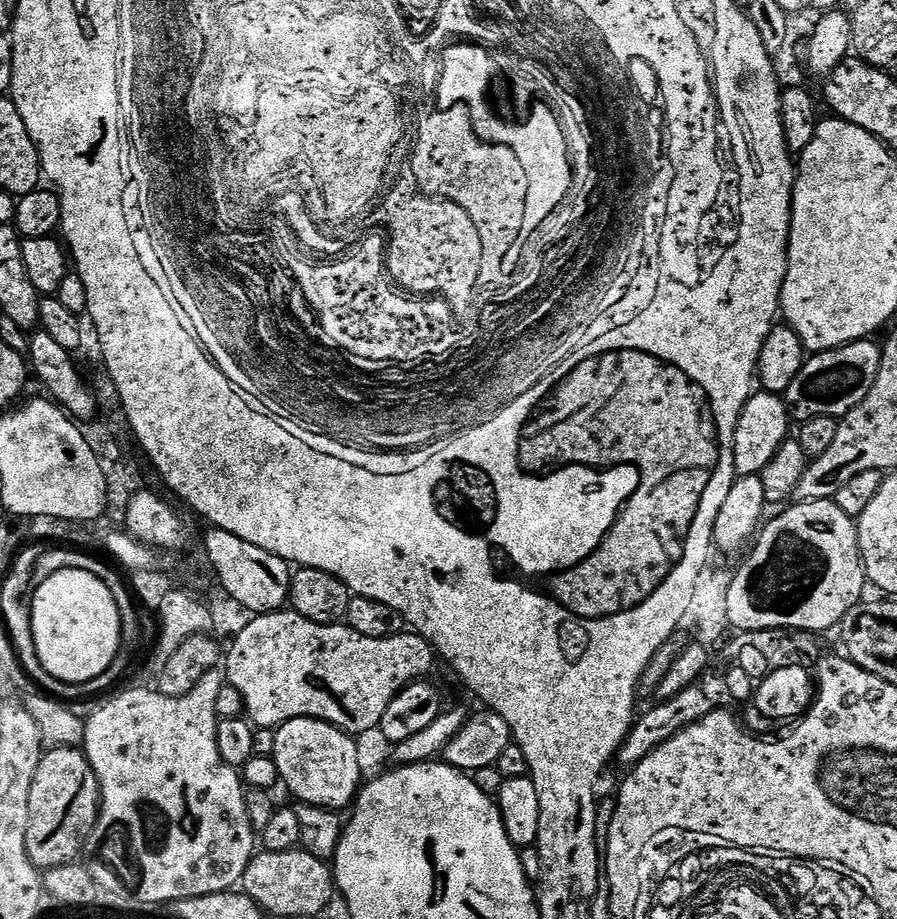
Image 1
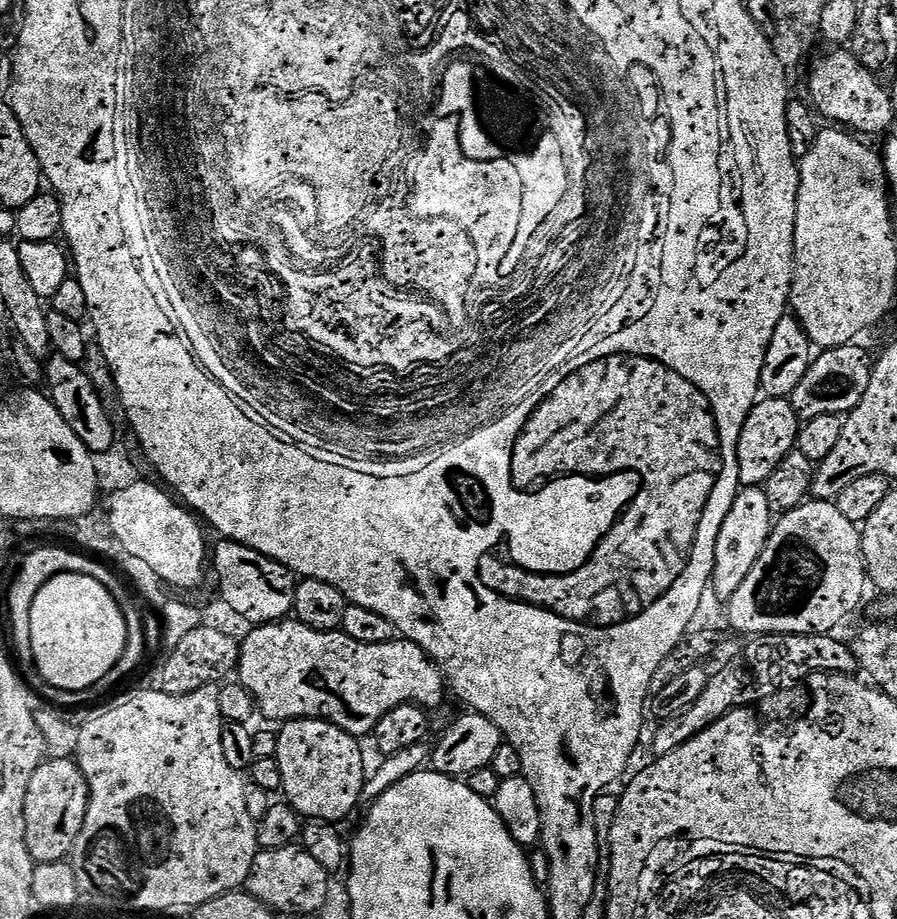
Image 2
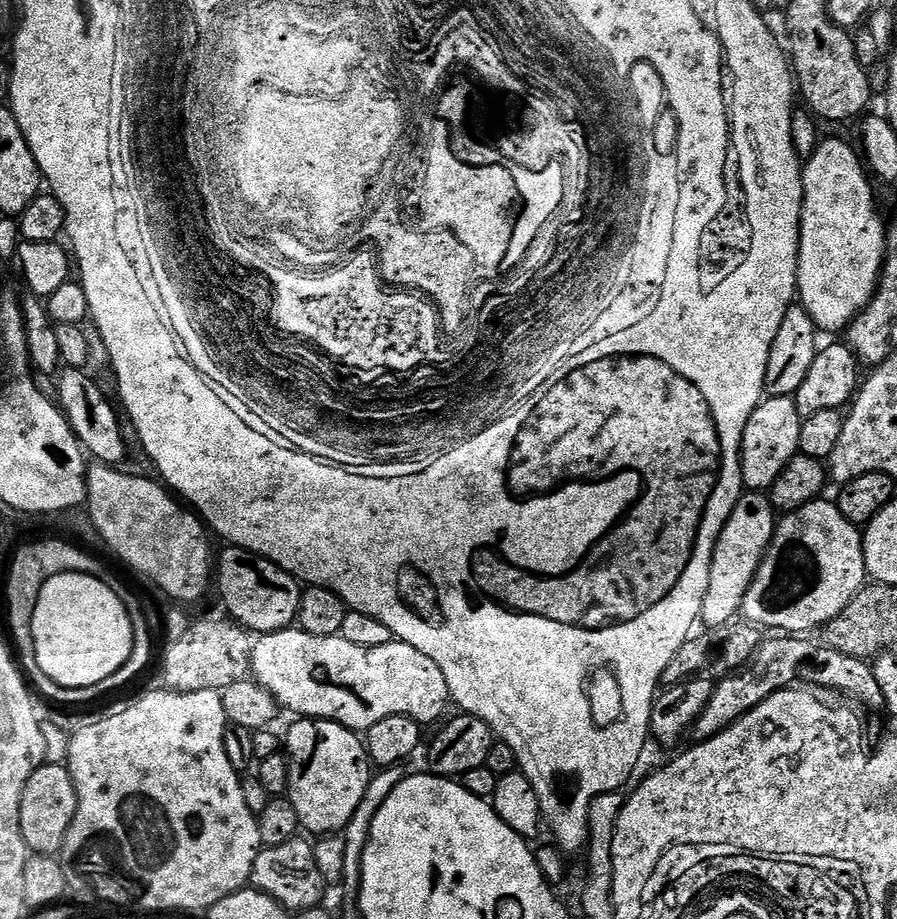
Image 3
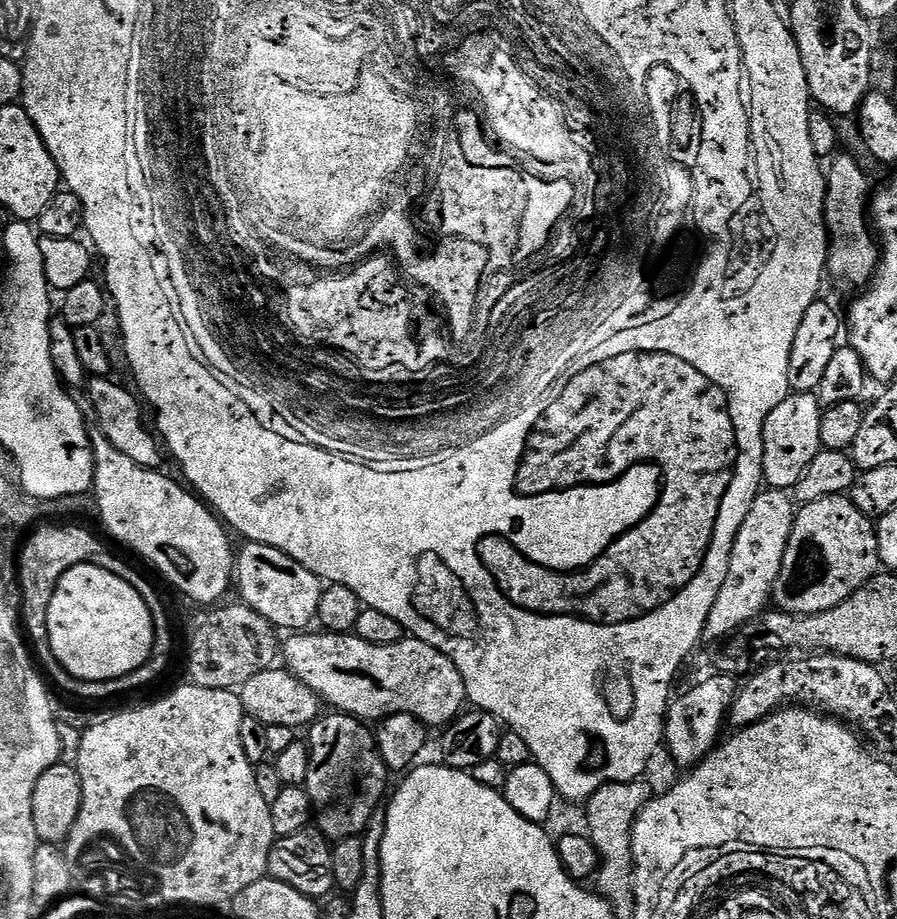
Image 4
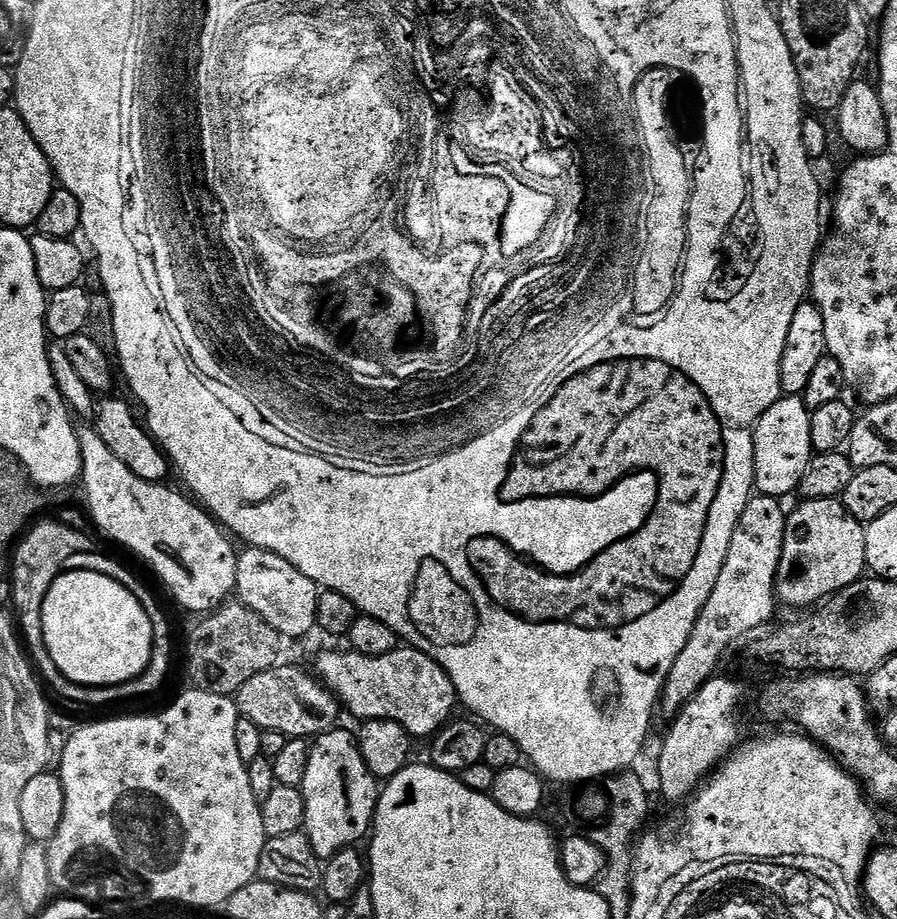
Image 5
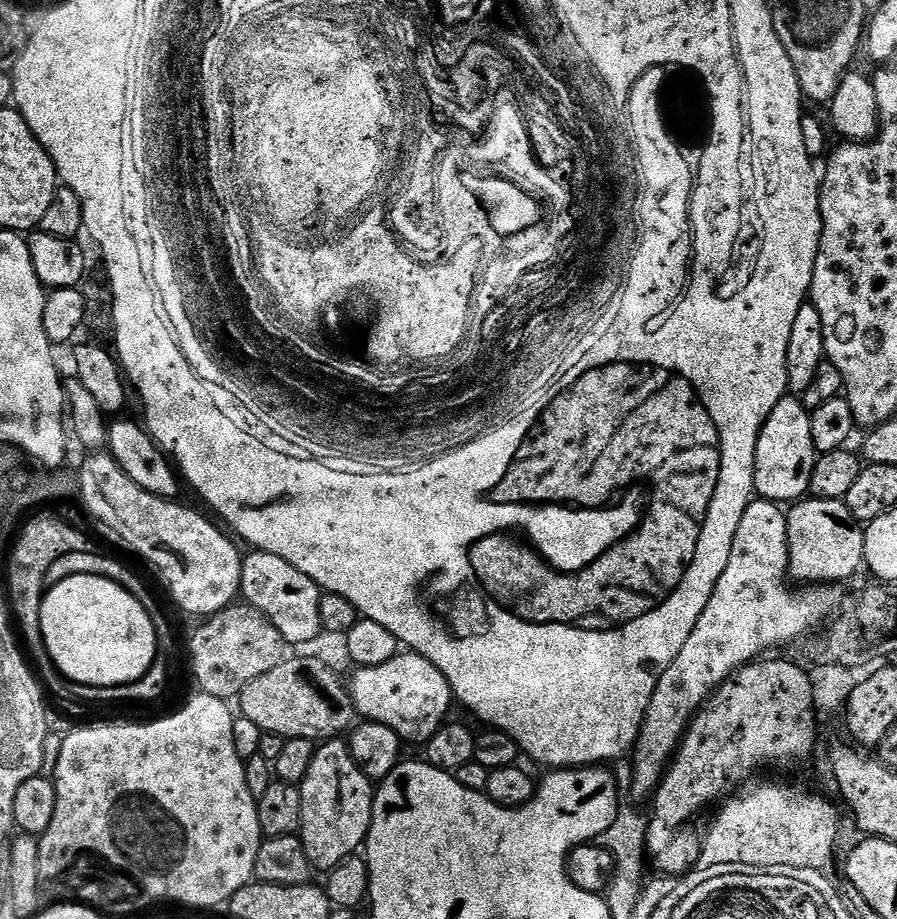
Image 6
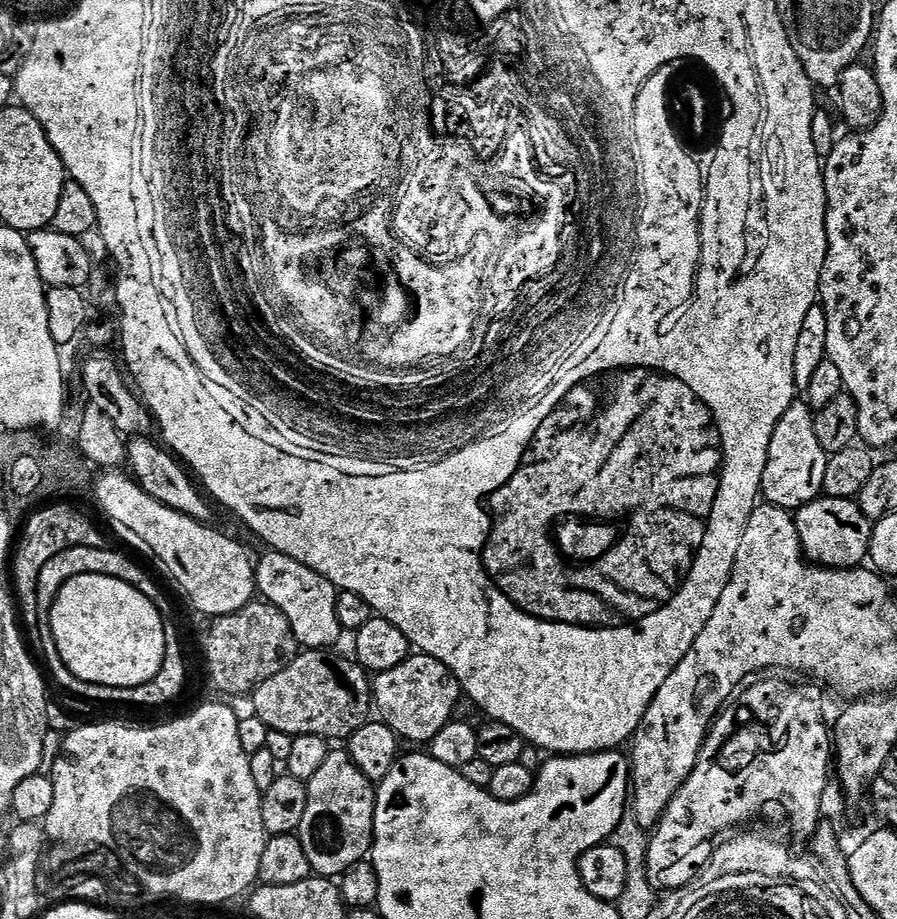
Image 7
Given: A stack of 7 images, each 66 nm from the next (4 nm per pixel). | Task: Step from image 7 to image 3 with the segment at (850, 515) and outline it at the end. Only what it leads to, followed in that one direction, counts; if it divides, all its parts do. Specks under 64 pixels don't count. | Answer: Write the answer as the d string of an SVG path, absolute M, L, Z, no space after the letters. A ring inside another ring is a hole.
M817 498L811 504L802 506L797 512L787 513L777 523L776 532L772 536L772 543L768 545L767 552L764 553L764 560L760 564L760 568L756 571L756 577L752 580L752 584L748 587L748 592L744 595L744 606L742 609L742 616L749 624L759 626L761 629L767 628L781 628L781 633L784 634L812 634L817 630L823 629L831 620L838 618L838 614L842 614L842 610L846 610L846 606L850 606L850 602L856 597L861 588L866 584L866 569L864 566L864 542L862 539L862 532L855 524L851 524L842 514L839 503L832 504L825 498Z

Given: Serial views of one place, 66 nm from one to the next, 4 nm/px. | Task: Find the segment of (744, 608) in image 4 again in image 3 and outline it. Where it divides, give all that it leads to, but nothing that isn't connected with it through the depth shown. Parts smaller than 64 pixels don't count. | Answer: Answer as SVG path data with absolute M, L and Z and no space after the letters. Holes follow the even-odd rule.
M748 490L740 497L732 516L726 522L716 543L710 568L710 586L704 599L702 620L708 628L720 628L737 619L744 606L744 595L748 592L756 571L764 560L764 553L772 543L776 532L778 513L772 501L763 491Z

